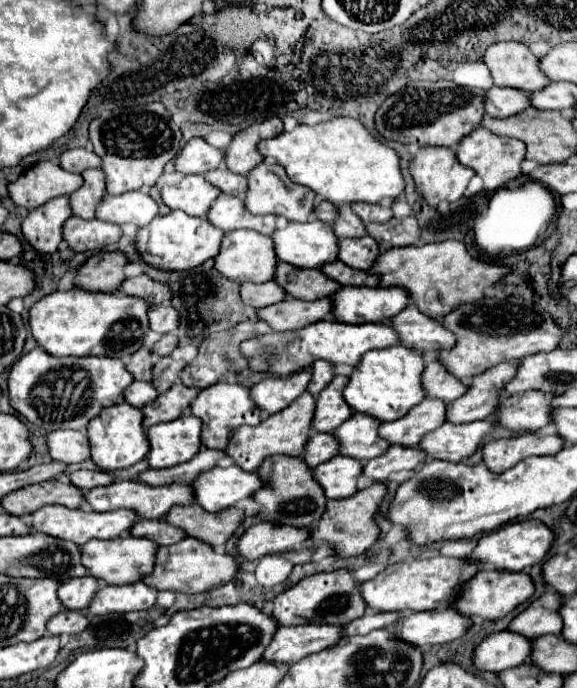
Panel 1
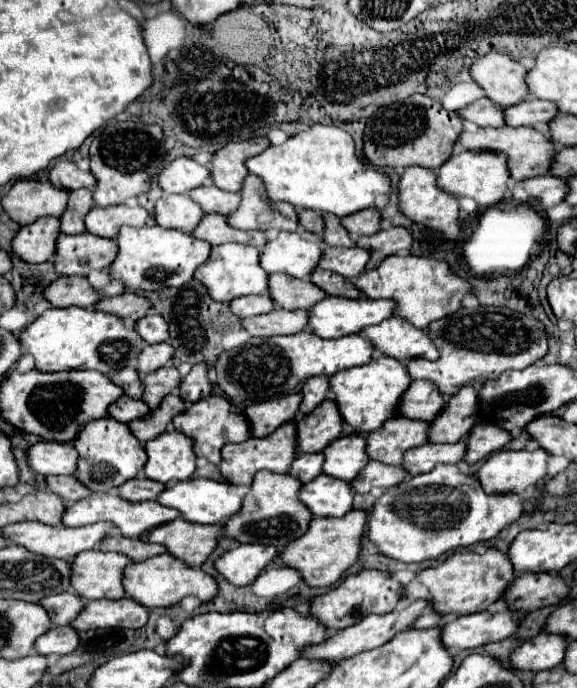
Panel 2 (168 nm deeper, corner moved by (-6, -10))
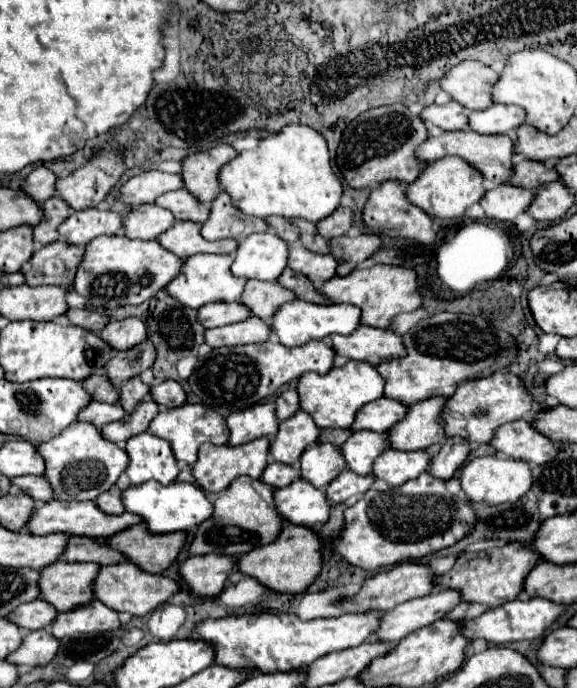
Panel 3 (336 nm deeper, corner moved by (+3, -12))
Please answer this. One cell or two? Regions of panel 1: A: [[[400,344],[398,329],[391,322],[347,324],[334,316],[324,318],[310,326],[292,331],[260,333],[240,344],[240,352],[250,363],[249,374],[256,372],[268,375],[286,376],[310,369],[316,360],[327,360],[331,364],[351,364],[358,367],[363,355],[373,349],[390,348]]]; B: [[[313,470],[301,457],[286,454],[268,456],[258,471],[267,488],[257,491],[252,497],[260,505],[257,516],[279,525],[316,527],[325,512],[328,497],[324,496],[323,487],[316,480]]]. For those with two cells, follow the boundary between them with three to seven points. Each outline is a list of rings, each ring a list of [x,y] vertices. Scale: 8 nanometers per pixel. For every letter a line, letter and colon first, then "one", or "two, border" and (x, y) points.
A: one
B: one

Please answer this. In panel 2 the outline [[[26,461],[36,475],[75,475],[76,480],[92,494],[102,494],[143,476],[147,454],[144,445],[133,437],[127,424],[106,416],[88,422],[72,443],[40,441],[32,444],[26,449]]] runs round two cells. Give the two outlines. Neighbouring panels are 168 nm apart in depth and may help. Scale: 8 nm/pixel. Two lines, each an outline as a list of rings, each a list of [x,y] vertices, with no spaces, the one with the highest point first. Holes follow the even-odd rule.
[[[110,416],[88,422],[77,438],[72,440],[78,453],[76,480],[92,494],[102,494],[121,486],[133,478],[143,476],[143,467],[147,462],[144,445],[131,434],[127,424],[118,422]]]
[[[40,441],[26,449],[26,461],[34,474],[74,475],[78,453],[72,443]]]

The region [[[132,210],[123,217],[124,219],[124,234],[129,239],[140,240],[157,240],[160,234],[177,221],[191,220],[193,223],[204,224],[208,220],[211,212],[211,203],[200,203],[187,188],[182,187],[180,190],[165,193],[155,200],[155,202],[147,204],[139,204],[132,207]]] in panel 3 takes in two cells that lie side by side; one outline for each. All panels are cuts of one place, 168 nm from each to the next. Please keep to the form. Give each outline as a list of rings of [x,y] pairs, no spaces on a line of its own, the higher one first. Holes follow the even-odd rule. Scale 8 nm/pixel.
[[[185,187],[165,193],[155,203],[172,211],[176,221],[191,220],[193,223],[204,224],[211,212],[211,203],[200,203]]]
[[[155,202],[139,204],[123,217],[124,234],[129,239],[157,240],[160,234],[177,222],[166,208]]]

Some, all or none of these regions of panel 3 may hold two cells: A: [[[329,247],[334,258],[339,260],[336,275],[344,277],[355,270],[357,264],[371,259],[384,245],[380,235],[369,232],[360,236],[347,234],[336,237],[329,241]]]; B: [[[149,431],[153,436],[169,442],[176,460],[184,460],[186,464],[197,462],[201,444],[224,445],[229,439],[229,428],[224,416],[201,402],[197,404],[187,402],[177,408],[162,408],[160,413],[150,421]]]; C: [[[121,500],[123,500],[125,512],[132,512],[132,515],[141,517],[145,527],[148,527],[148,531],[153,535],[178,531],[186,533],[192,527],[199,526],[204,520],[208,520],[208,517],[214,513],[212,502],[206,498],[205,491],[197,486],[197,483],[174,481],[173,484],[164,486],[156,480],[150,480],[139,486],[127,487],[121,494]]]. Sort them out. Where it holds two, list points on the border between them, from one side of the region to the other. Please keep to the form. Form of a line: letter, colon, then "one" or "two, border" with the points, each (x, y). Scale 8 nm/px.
A: one
B: one
C: one

